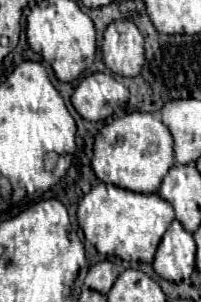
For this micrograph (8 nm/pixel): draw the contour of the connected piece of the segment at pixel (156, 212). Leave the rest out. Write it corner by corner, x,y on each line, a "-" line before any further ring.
99,183
83,199
77,209
79,227
85,233
85,239
95,245
103,255
115,255
125,261
143,261
151,263
157,251
157,245
175,219
171,203
167,203
157,193
135,193
115,185

